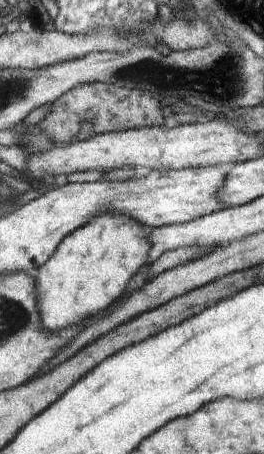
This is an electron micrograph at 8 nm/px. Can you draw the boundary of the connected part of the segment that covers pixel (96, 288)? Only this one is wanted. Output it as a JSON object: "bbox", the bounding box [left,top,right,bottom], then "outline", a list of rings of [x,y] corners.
{"bbox":[34,213,151,333],"outline":[[[101,213],[75,229],[34,277],[43,329],[57,333],[119,302],[131,277],[146,264],[151,247],[147,227],[127,215]]]}

